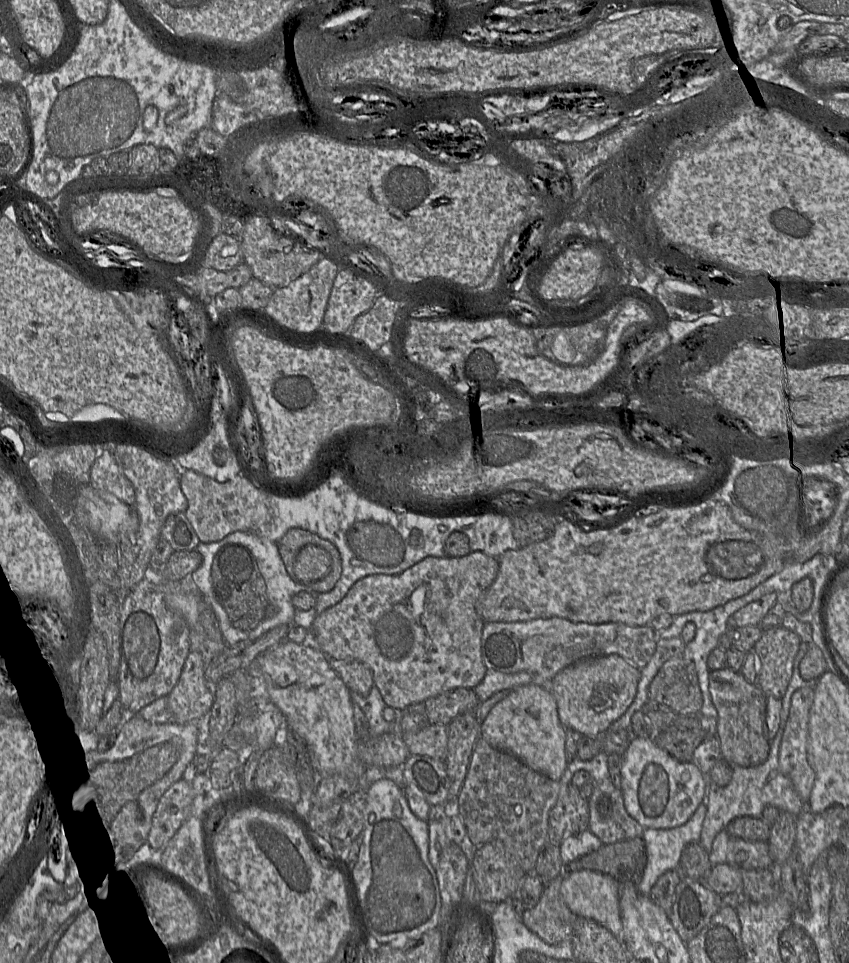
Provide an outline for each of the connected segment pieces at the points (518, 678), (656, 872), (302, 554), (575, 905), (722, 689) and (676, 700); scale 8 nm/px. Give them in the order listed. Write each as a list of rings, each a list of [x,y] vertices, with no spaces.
[[[487,669],[484,679],[474,688],[474,691],[479,701],[484,702],[499,691],[530,683],[533,683],[533,676],[525,671],[503,673]]]
[[[707,794],[685,824],[671,829],[644,829],[642,836],[647,844],[648,862],[637,885],[640,894],[650,896],[657,879],[665,872],[679,867],[684,847],[700,840],[706,812]]]
[[[308,544],[298,553],[294,563],[294,574],[302,584],[317,581],[325,577],[332,565],[331,555],[324,548]]]
[[[581,870],[563,873],[560,895],[570,911],[577,917],[585,917],[596,921],[621,940],[622,922],[619,909],[619,886],[620,882],[610,875]]]
[[[726,667],[710,671],[709,692],[718,713],[716,736],[720,743],[722,758],[731,765],[741,767],[753,767],[764,763],[769,755],[771,741],[765,738],[763,732],[764,693],[760,687],[755,683],[748,682],[740,672]]]
[[[684,655],[666,661],[649,686],[649,699],[670,707],[678,715],[698,714],[703,697],[693,661]]]

